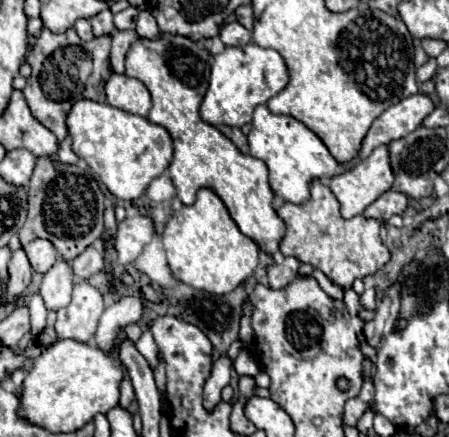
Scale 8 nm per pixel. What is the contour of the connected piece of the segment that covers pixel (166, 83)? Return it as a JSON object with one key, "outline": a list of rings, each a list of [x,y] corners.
{"outline":[[[162,34],[156,38],[156,40],[144,40],[144,38],[138,38],[130,50],[126,52],[126,70],[124,74],[130,76],[130,78],[136,78],[136,80],[142,80],[144,86],[150,90],[152,94],[152,110],[148,114],[148,120],[166,128],[170,138],[172,138],[172,144],[174,144],[174,156],[172,156],[172,162],[168,166],[168,174],[176,186],[176,196],[184,202],[184,204],[192,204],[194,202],[194,196],[200,188],[212,188],[226,204],[232,220],[238,224],[240,232],[254,238],[254,242],[260,246],[262,244],[262,250],[266,250],[270,256],[278,250],[278,244],[280,244],[280,238],[284,236],[284,222],[280,220],[280,216],[272,210],[272,198],[274,198],[274,192],[268,184],[268,168],[262,160],[254,158],[254,156],[248,156],[248,154],[242,154],[224,134],[220,134],[218,128],[206,124],[200,114],[198,114],[198,108],[200,108],[200,102],[208,90],[208,76],[210,76],[210,54],[208,50],[200,48],[198,42],[194,42],[192,38],[186,38],[186,36],[168,36],[168,34]]]}

